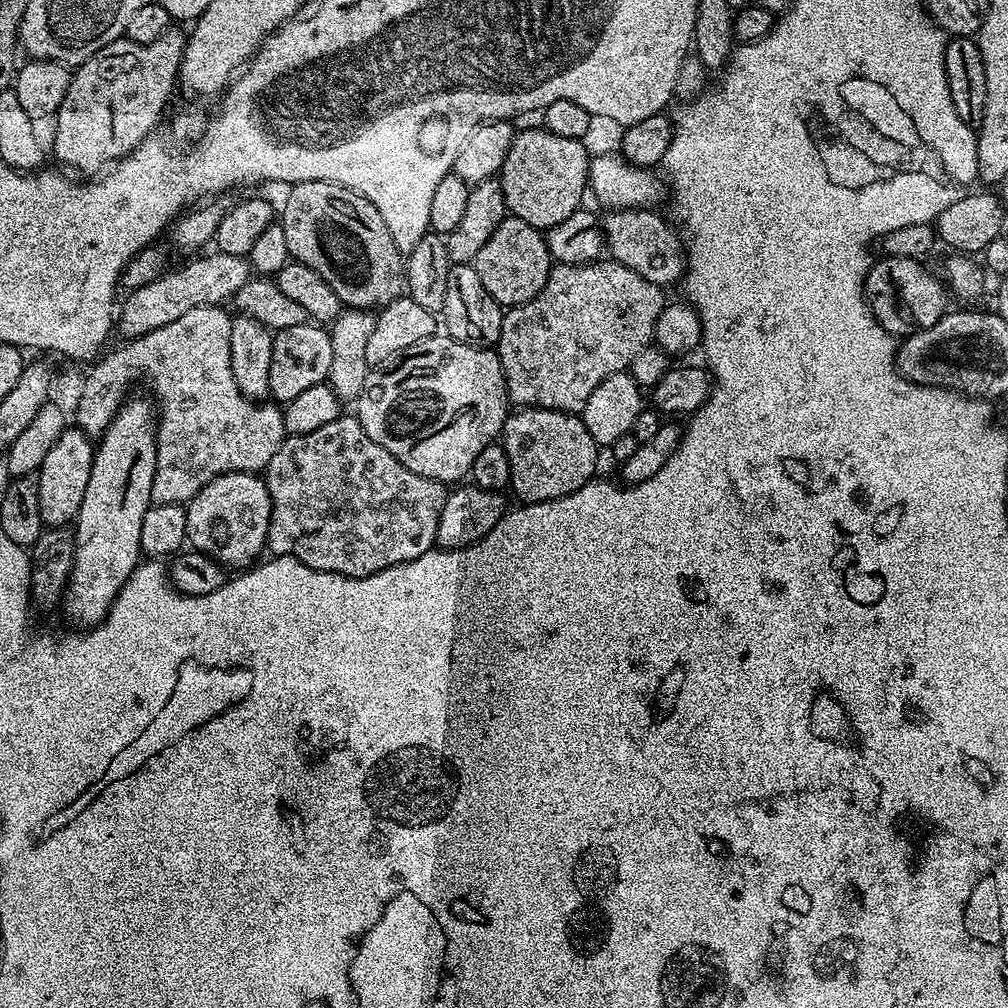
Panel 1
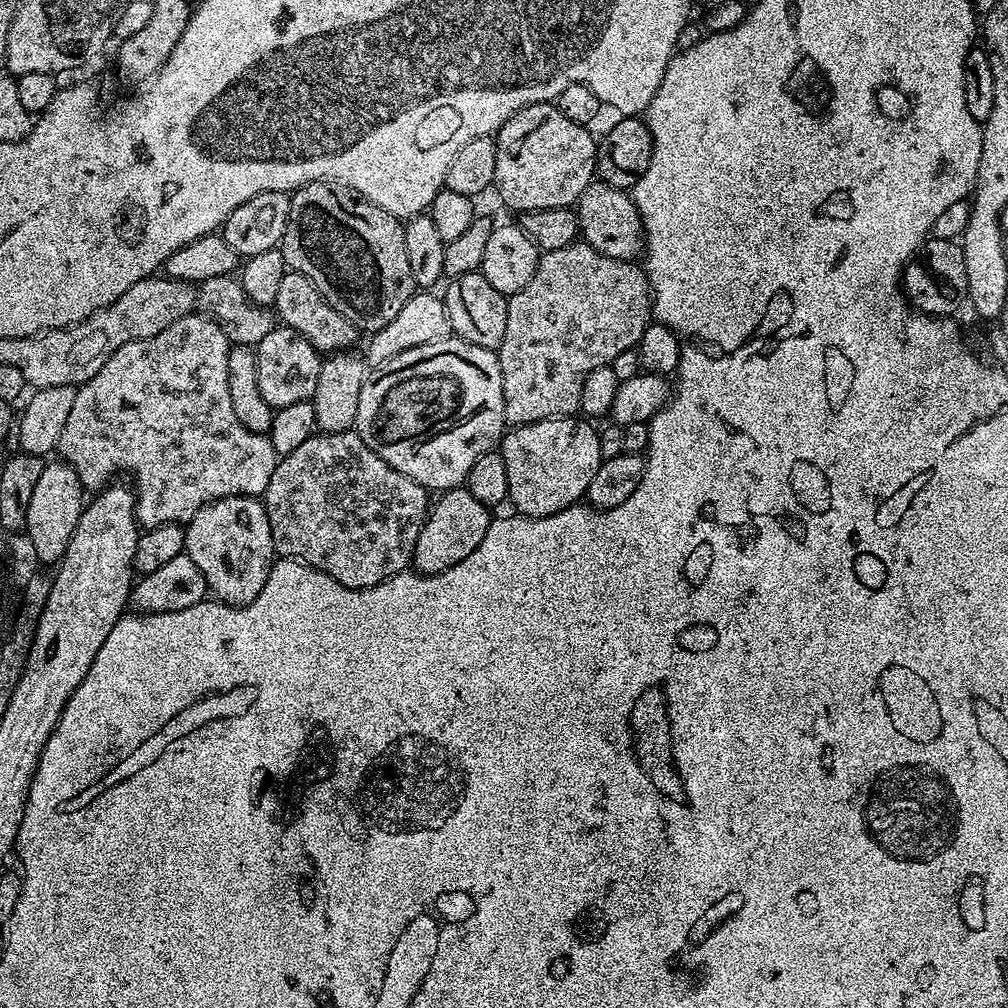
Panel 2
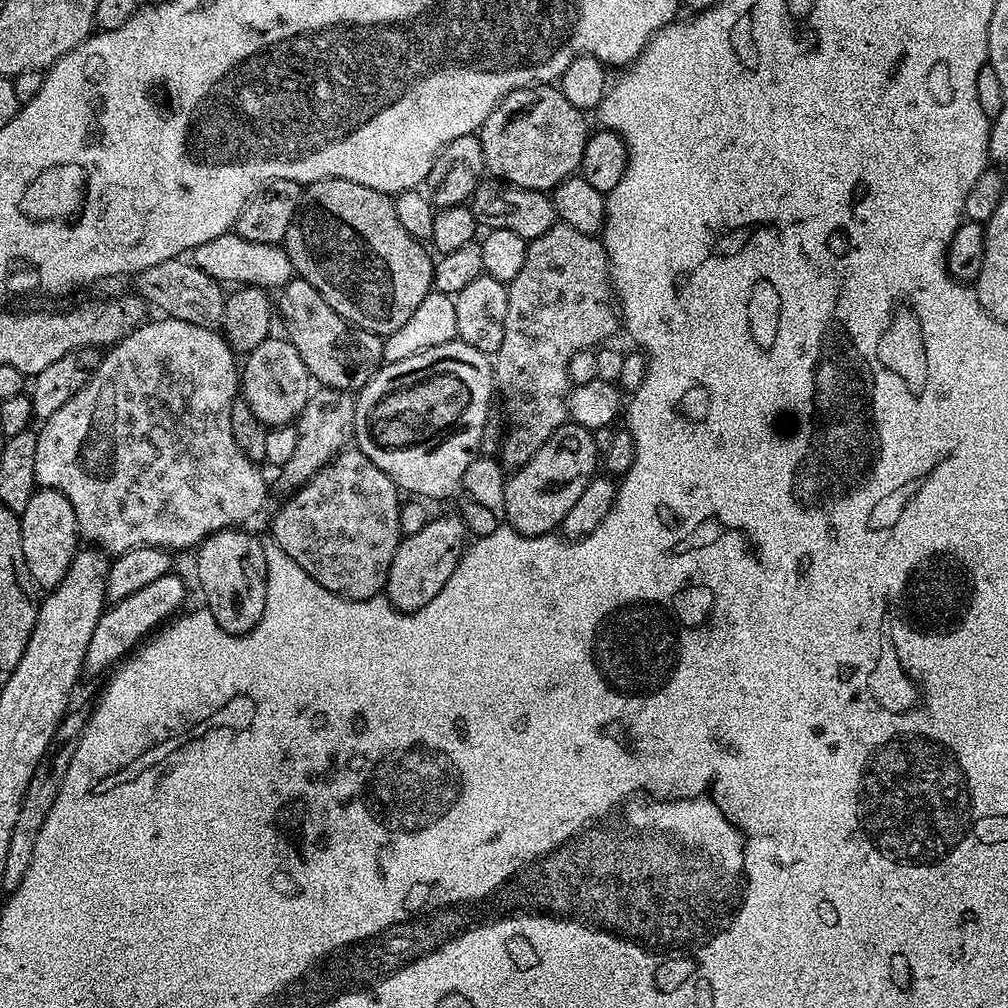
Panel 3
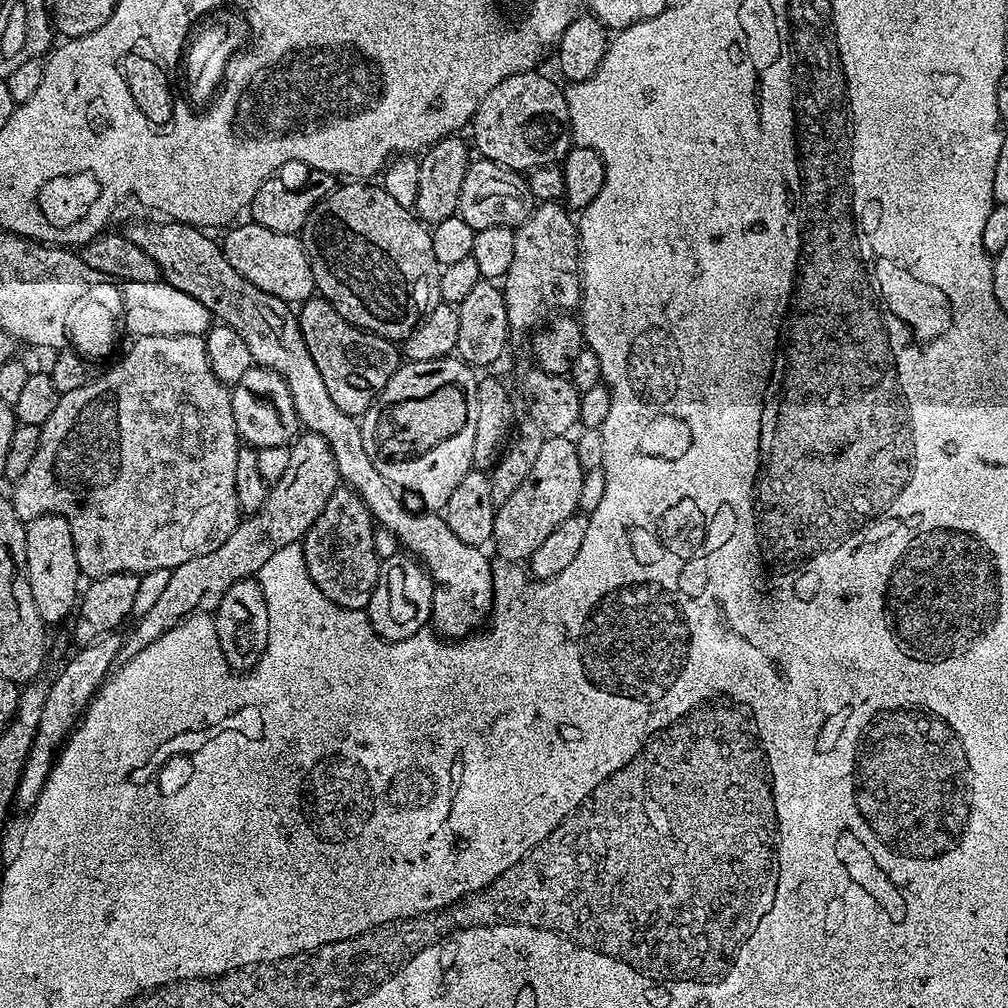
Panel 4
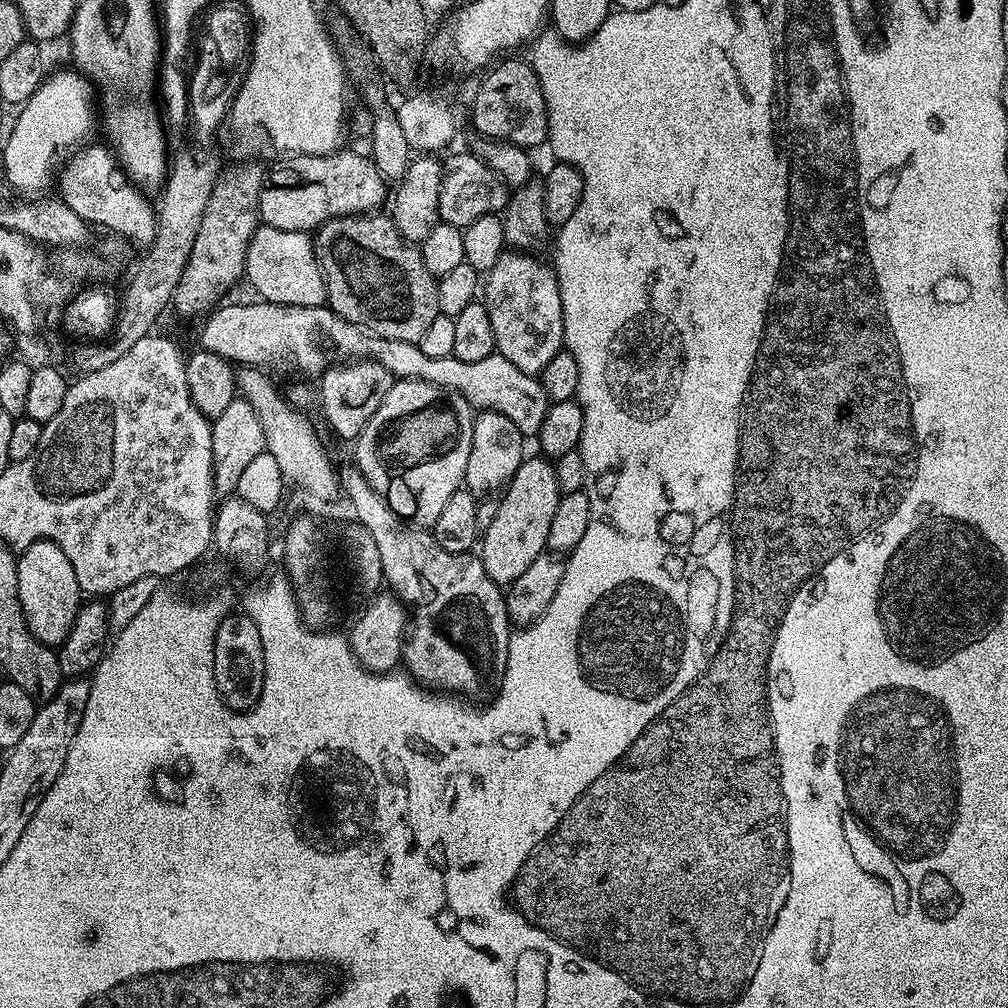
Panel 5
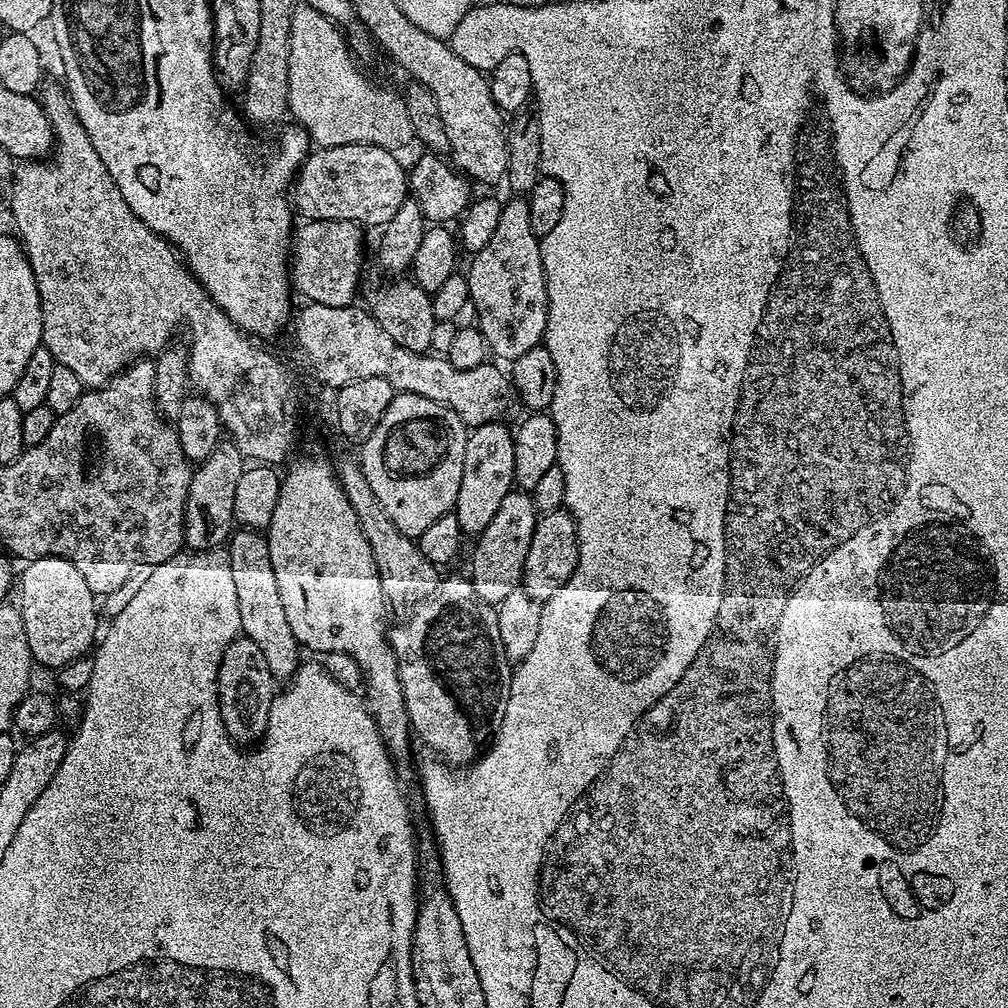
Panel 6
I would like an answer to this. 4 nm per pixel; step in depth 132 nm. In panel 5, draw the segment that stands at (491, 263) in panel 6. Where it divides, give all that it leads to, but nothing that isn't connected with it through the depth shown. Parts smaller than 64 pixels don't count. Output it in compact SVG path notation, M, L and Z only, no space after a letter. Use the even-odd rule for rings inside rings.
M506 250L494 262L482 284L482 300L488 305L490 322L494 325L496 352L505 356L518 370L536 376L555 355L564 348L564 315L562 314L562 294L556 281L556 270L551 263L542 261L528 250Z

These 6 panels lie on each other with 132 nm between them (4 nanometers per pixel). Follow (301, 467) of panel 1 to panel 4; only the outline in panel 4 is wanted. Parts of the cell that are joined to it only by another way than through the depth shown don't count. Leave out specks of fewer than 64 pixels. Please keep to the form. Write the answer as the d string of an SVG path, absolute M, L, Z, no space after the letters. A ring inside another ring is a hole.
M337 486L316 521L306 530L302 541L306 570L330 602L343 608L367 609L370 594L380 577L381 557L376 557L376 540L372 537L374 521L362 498L347 486Z

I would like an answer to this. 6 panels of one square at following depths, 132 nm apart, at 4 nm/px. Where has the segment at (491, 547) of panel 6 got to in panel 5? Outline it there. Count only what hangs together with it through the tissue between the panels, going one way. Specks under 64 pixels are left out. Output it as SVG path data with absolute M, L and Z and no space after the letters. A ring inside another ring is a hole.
M529 455L518 466L517 472L503 489L494 522L483 529L478 544L478 555L486 566L486 574L490 574L490 578L501 586L513 584L518 574L524 573L534 558L545 555L548 548L550 522L554 522L562 493L555 463L543 455L537 455Z

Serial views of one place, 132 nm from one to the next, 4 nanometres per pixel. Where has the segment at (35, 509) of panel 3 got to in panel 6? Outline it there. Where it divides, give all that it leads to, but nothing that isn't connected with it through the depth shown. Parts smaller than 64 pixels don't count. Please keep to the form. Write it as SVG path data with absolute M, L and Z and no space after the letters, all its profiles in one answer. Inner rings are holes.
M47 556L46 558L38 558L37 560L29 560L23 565L24 573L19 573L18 576L18 592L20 588L20 601L18 607L22 614L22 626L26 630L26 638L30 646L30 654L33 661L37 665L45 664L51 670L59 670L66 667L70 662L87 657L93 651L94 645L98 640L98 628L96 632L96 604L98 604L98 597L90 590L90 586L86 586L86 578L82 578L82 574L78 574L77 568L70 566L70 562L66 562L66 558L61 556Z

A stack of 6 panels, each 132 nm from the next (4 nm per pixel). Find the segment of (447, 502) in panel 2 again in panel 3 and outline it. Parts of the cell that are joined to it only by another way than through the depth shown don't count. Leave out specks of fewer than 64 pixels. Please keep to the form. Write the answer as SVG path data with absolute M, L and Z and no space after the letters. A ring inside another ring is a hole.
M459 514L436 516L429 524L422 525L417 532L412 532L409 536L407 533L401 539L398 550L394 554L394 562L390 562L386 599L392 603L392 607L397 612L419 612L422 606L426 606L426 602L430 602L430 598L434 598L434 594L438 594L438 590L442 590L442 586L446 586L450 574L454 574L458 562L464 557L466 541L469 536L470 533L464 524L464 519Z

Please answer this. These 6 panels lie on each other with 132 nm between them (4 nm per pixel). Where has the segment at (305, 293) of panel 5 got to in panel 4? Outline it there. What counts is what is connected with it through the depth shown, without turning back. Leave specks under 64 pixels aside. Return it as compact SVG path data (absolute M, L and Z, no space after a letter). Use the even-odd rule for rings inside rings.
M251 222L239 224L232 226L237 228L227 229L229 232L222 239L222 247L230 266L234 266L242 278L250 278L258 290L266 290L266 294L274 294L289 302L303 302L316 292L304 241L299 235L266 230L266 226Z

